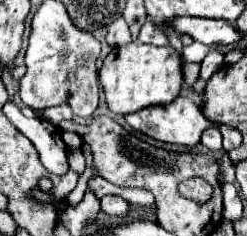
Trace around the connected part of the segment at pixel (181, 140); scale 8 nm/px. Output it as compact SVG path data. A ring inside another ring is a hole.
M177 97L173 103L161 107L161 105L155 105L155 107L147 107L147 109L141 109L137 113L131 113L131 115L125 115L125 121L145 133L147 137L153 137L157 141L165 141L165 143L177 143L177 145L187 145L187 147L195 147L201 143L201 135L205 129L209 127L215 127L215 123L211 123L209 119L203 117L201 109L189 99L189 97Z

